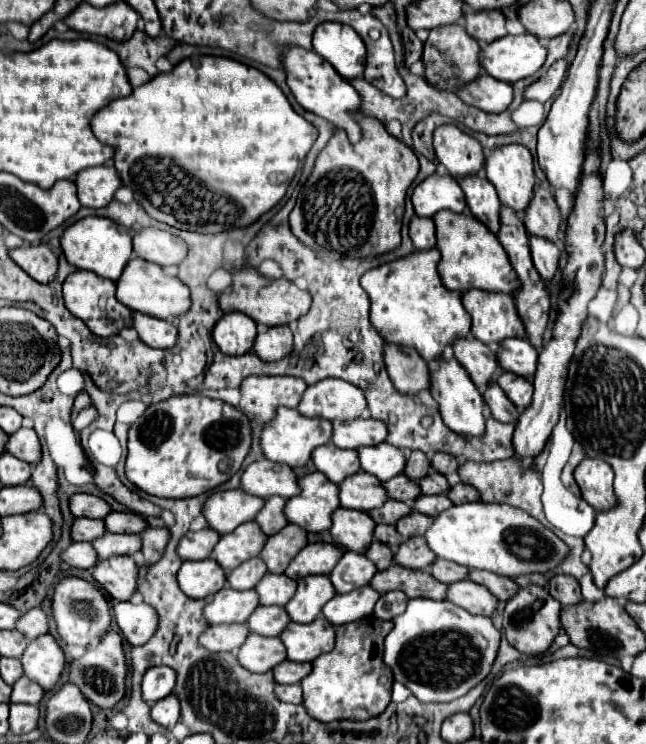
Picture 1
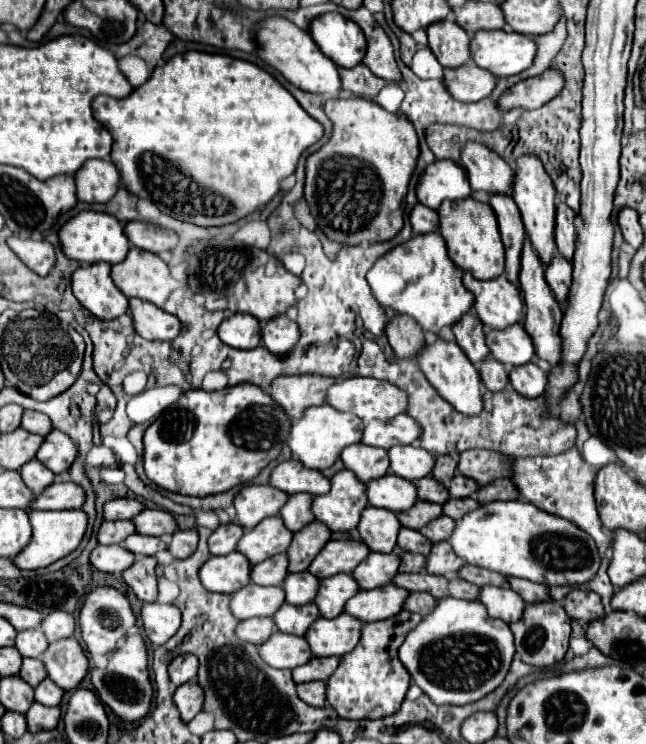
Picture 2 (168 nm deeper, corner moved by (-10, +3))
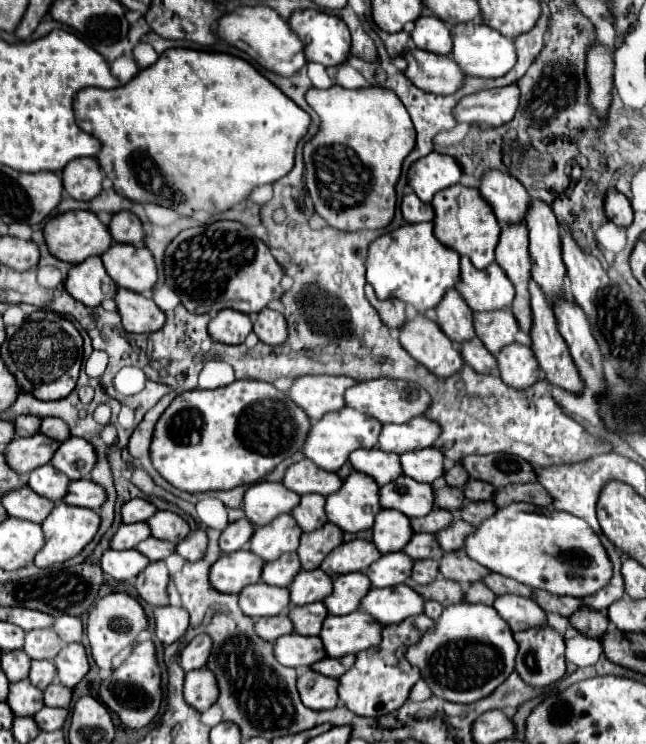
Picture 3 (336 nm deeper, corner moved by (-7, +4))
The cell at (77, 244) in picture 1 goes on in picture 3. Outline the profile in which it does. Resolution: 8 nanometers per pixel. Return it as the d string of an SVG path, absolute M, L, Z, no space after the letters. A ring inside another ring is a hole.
M75 210L75 212L63 212L53 216L45 228L43 228L43 236L47 242L49 252L69 264L79 264L91 256L101 256L109 250L111 246L111 234L107 230L107 226L93 214L93 212L85 212L85 210Z

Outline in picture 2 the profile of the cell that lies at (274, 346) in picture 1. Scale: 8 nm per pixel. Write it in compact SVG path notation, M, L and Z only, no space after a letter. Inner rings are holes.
M286 315L274 317L272 321L266 321L262 325L262 341L264 347L274 355L288 353L300 337L300 329L294 321L290 321Z

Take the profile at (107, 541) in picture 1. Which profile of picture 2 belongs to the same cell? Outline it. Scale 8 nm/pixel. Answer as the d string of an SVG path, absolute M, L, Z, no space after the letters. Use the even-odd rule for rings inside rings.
M132 533L130 537L124 539L122 543L124 549L128 549L134 555L156 555L162 551L162 539L160 537L148 537L140 533Z

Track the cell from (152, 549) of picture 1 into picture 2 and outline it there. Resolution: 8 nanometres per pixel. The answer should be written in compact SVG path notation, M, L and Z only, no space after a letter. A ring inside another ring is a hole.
M190 529L190 531L176 531L170 539L170 545L168 545L168 551L176 557L176 559L186 559L190 553L194 553L198 545L198 533L196 529Z

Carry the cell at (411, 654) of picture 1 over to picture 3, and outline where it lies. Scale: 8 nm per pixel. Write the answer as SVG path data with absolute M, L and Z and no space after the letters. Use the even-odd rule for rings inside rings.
M453 604L445 608L435 628L407 650L407 660L421 670L435 696L449 702L471 704L489 696L515 668L517 642L497 610L485 604Z

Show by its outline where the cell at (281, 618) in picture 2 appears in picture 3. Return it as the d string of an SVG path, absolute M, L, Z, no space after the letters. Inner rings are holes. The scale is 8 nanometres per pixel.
M315 602L315 604L307 604L307 606L297 606L289 612L289 618L295 624L295 632L297 634L305 634L305 636L317 636L321 632L321 624L327 616L327 608L323 602Z

